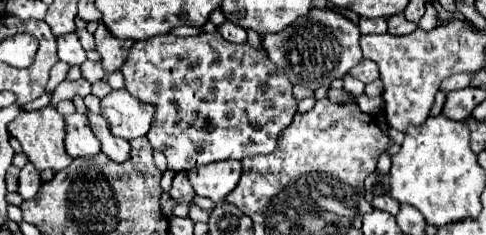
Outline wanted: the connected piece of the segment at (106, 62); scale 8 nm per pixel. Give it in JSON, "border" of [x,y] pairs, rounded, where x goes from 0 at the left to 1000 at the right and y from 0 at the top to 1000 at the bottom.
{"border":[[[208,94],[204,119],[195,128],[195,179],[200,179],[200,221],[208,230],[208,272],[212,272],[216,306],[228,315],[228,306],[249,298],[274,170],[233,162],[233,145],[224,145],[220,111]]]}

